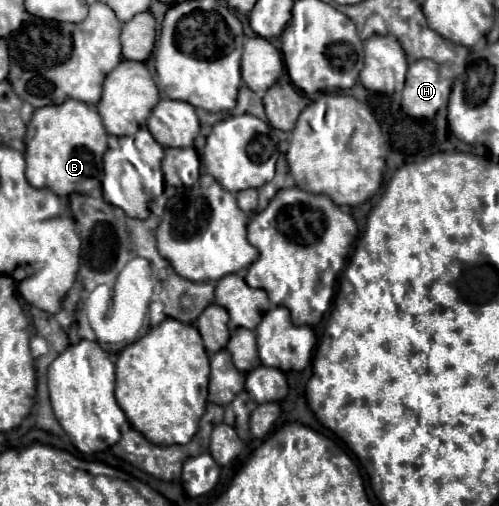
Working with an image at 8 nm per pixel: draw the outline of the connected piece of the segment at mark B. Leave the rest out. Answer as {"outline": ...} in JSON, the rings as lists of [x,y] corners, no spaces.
{"outline":[[[68,98],[62,104],[34,110],[24,142],[26,178],[34,188],[46,186],[58,196],[68,196],[72,192],[88,194],[94,188],[100,188],[102,156],[108,148],[108,134],[94,106]]]}

